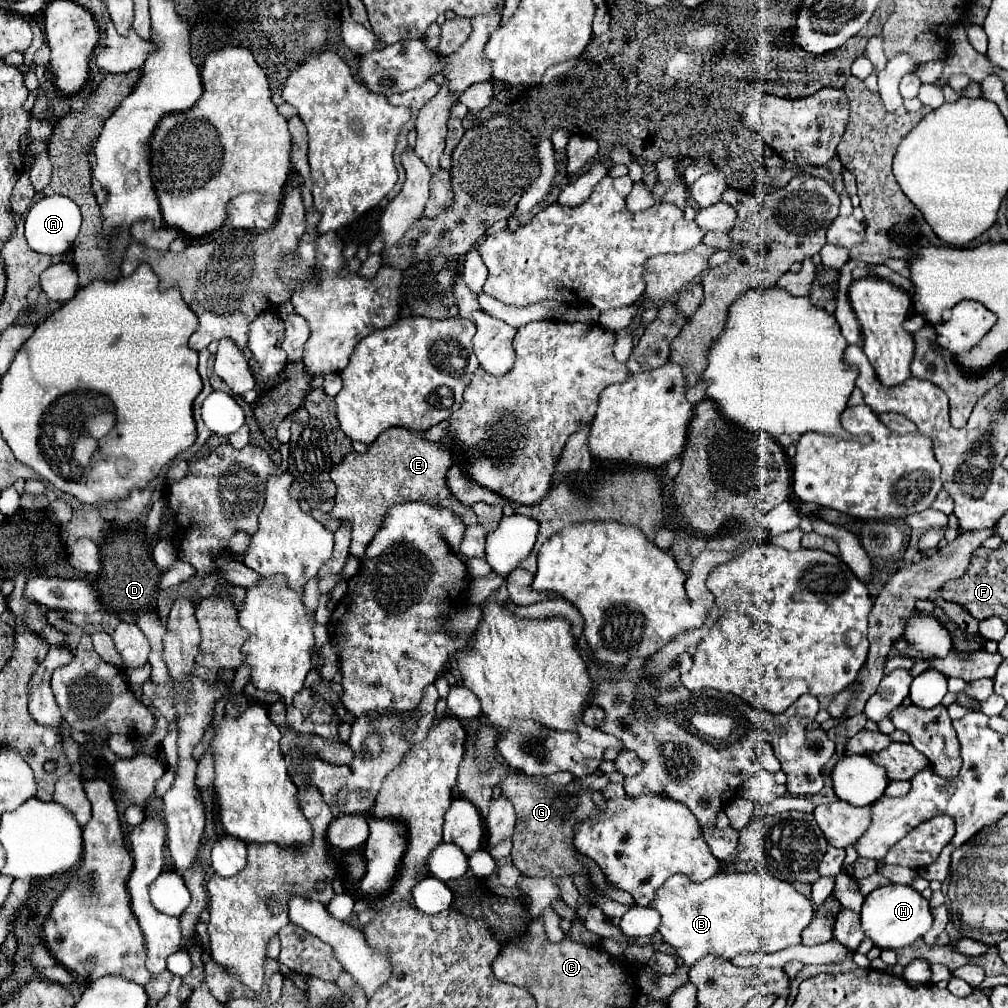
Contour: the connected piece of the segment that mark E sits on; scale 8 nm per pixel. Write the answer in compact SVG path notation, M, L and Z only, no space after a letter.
M392 427L386 433L382 433L364 455L360 453L350 453L342 463L338 463L332 469L332 481L336 483L336 505L330 511L332 517L336 519L346 519L352 521L352 545L350 545L350 555L354 557L362 557L366 545L372 541L372 537L376 535L376 531L382 527L382 517L386 515L388 507L392 507L394 503L402 503L402 501L426 501L438 507L446 507L452 509L454 513L458 513L462 517L462 521L466 525L476 523L476 515L472 511L470 505L458 503L458 499L454 499L454 495L450 495L450 489L446 487L446 471L454 465L454 451L442 443L432 443L426 437L426 431L412 431L406 427Z

